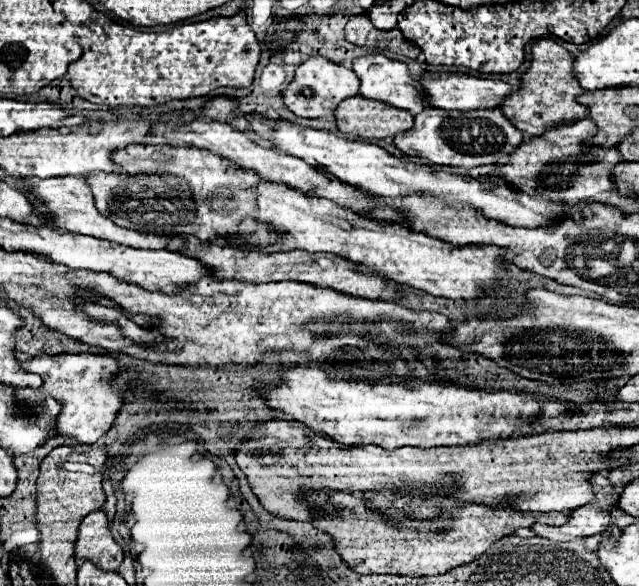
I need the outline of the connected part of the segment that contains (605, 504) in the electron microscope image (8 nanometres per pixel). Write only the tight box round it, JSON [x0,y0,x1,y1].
[531,484,619,542]

